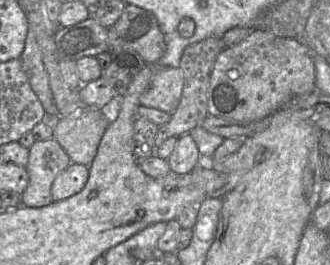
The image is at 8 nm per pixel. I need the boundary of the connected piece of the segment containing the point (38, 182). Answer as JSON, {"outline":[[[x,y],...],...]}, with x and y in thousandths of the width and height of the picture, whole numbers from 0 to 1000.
{"outline":[[[164,521],[106,532],[88,562],[88,608],[76,630],[88,664],[79,717],[64,732],[67,774],[121,785],[161,762],[158,694],[173,660],[218,608]]]}

